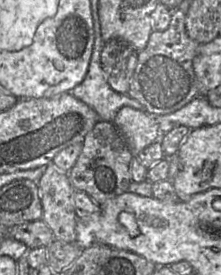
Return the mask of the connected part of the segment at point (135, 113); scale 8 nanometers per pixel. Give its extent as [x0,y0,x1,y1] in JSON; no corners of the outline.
[114,107,163,156]

